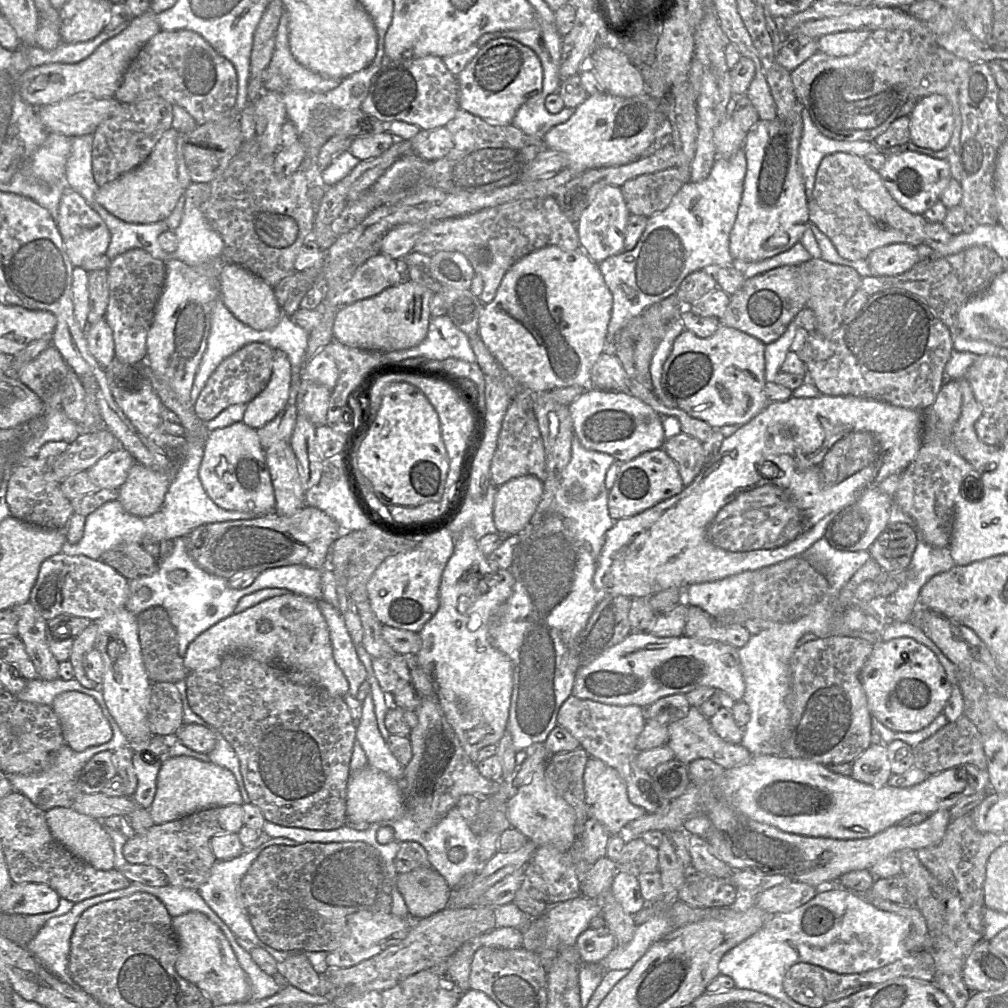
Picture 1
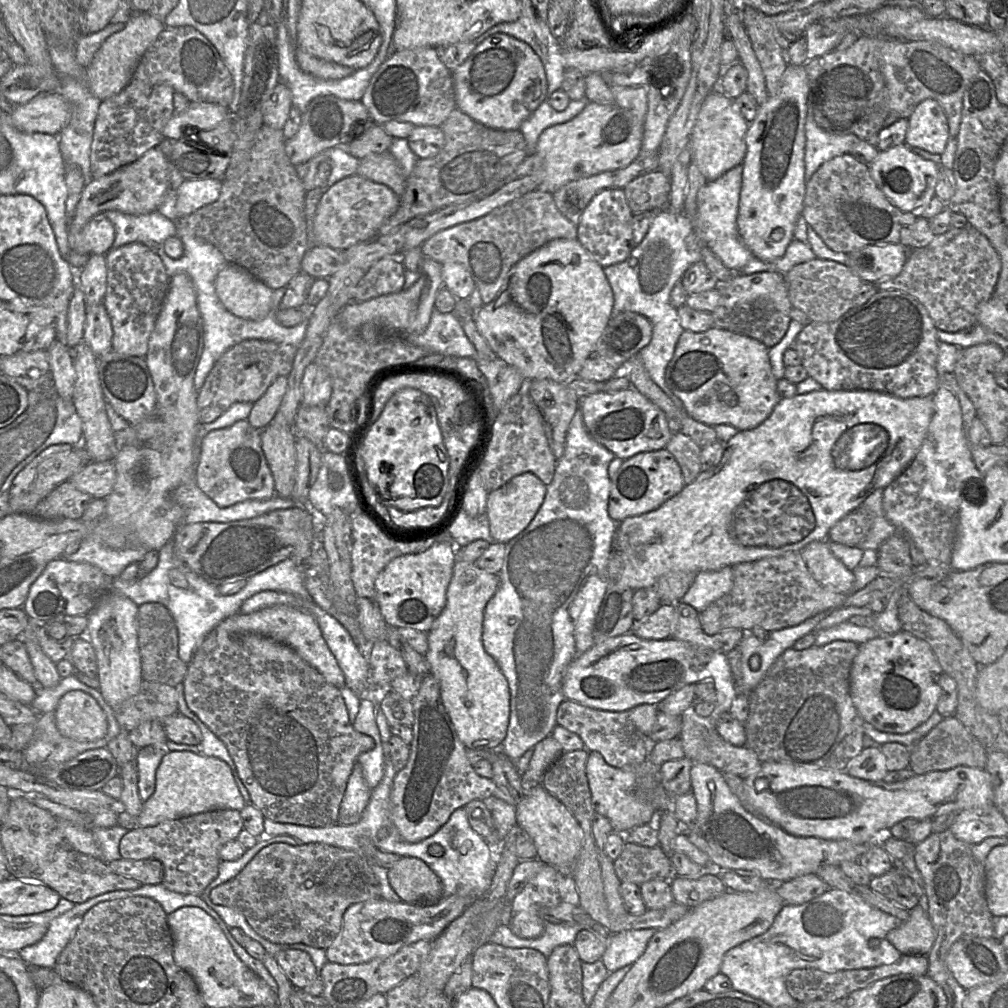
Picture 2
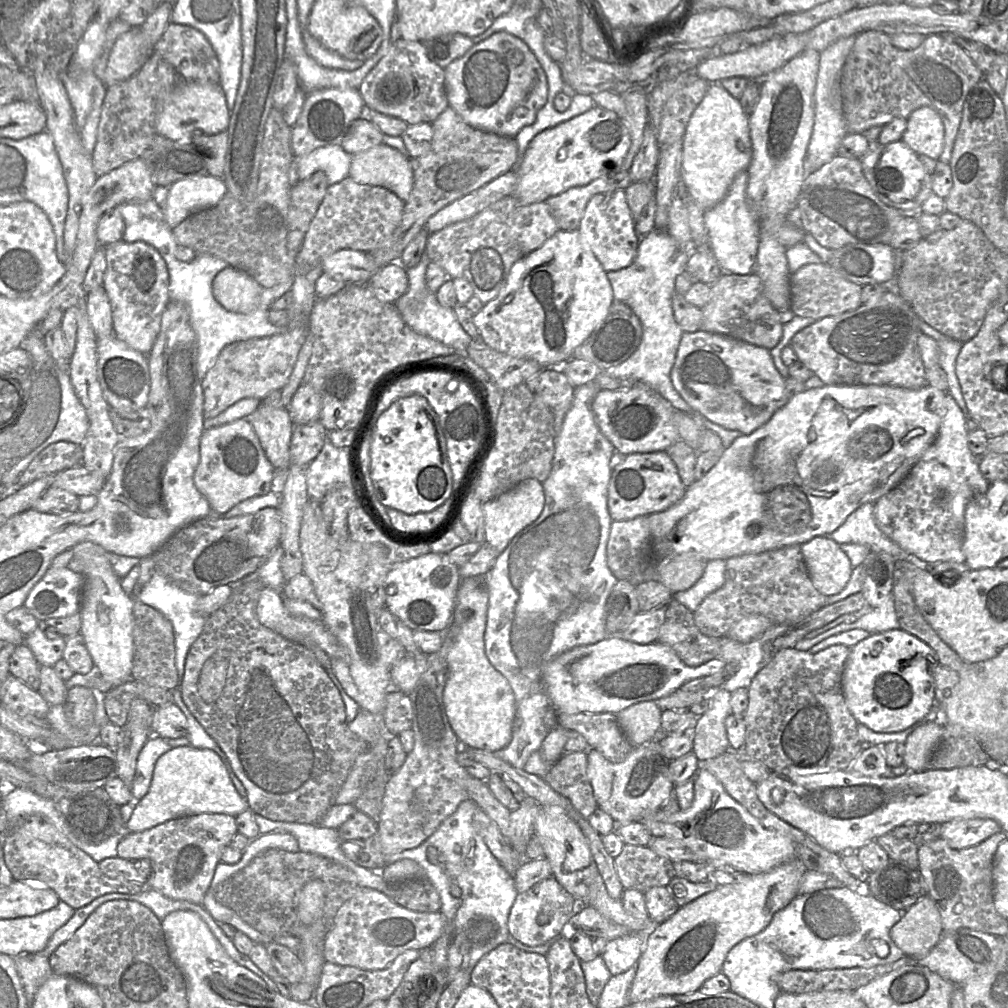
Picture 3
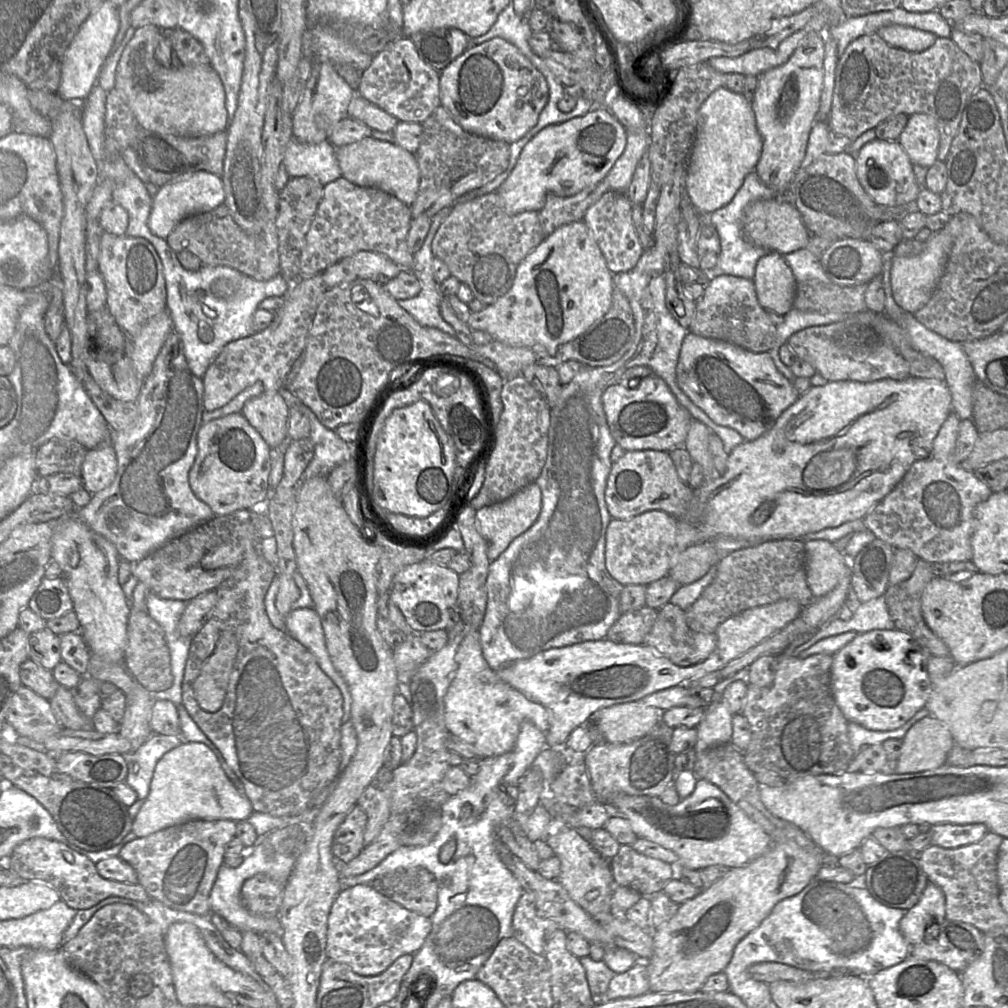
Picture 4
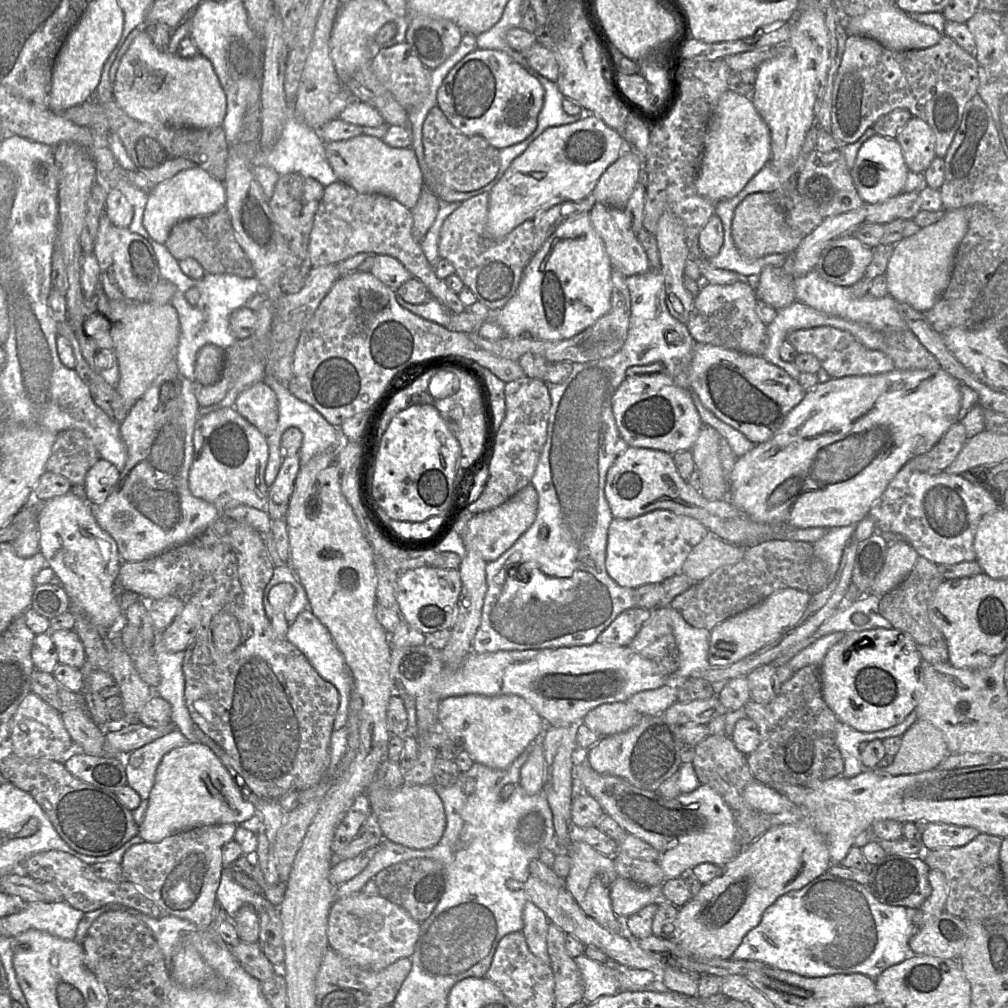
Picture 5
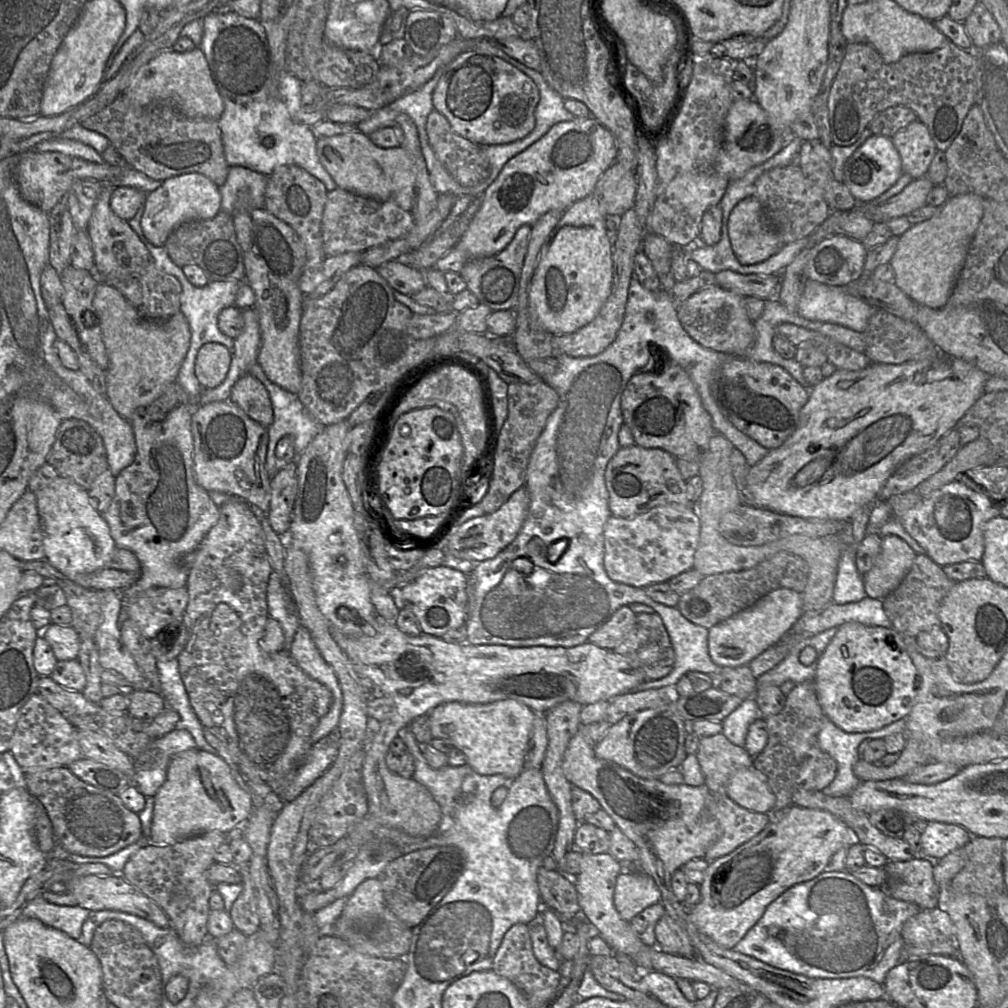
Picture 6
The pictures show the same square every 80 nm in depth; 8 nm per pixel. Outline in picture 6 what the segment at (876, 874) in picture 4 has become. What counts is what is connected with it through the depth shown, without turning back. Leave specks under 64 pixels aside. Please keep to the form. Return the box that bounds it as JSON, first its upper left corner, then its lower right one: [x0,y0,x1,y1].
[879,854,941,910]

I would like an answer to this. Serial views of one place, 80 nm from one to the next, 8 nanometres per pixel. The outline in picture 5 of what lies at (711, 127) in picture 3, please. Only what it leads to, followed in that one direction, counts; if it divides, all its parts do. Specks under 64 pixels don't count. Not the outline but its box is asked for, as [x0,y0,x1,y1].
[695,90,770,202]

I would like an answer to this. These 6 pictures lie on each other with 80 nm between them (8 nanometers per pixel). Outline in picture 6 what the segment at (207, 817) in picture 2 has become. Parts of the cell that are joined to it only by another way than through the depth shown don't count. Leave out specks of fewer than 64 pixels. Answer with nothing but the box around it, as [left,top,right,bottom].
[120,831,226,947]

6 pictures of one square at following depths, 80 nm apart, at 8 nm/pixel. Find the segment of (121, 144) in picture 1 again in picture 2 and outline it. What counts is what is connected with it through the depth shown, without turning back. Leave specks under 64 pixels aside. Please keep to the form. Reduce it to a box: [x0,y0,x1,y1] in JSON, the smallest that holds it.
[90,78,174,179]

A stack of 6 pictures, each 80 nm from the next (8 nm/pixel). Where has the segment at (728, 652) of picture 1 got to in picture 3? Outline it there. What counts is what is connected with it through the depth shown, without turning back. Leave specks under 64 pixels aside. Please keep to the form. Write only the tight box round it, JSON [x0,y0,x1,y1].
[544,637,731,762]

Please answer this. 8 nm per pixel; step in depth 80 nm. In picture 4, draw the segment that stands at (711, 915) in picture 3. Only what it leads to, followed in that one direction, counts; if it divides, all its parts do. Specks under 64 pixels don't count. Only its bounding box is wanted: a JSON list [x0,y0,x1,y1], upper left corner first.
[646,842,825,993]

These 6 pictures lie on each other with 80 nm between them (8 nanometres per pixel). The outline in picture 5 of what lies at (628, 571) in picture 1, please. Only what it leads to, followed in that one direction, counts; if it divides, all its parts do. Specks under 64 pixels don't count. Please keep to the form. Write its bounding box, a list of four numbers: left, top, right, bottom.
[728,368,961,529]

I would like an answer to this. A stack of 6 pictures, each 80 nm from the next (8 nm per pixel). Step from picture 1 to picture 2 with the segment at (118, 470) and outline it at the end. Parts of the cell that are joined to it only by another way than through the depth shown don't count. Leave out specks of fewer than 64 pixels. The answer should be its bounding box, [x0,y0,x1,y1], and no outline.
[69,458,116,499]

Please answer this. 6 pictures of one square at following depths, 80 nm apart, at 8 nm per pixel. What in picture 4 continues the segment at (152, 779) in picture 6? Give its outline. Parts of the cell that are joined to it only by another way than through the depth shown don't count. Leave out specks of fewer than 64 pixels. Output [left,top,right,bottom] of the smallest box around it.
[121,733,181,800]

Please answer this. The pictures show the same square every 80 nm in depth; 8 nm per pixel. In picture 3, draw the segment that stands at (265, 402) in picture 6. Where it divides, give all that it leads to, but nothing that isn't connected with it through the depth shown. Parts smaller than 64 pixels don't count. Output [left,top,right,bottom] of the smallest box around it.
[246,405,293,469]

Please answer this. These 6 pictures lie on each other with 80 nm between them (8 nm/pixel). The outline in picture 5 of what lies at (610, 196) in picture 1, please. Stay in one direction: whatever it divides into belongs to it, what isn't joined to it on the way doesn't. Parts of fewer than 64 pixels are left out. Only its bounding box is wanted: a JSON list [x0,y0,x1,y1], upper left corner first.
[589,202,651,277]

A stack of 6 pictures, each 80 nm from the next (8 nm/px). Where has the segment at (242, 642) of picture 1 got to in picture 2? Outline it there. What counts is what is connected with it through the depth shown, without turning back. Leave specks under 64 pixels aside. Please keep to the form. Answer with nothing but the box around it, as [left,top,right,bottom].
[198,605,346,688]

